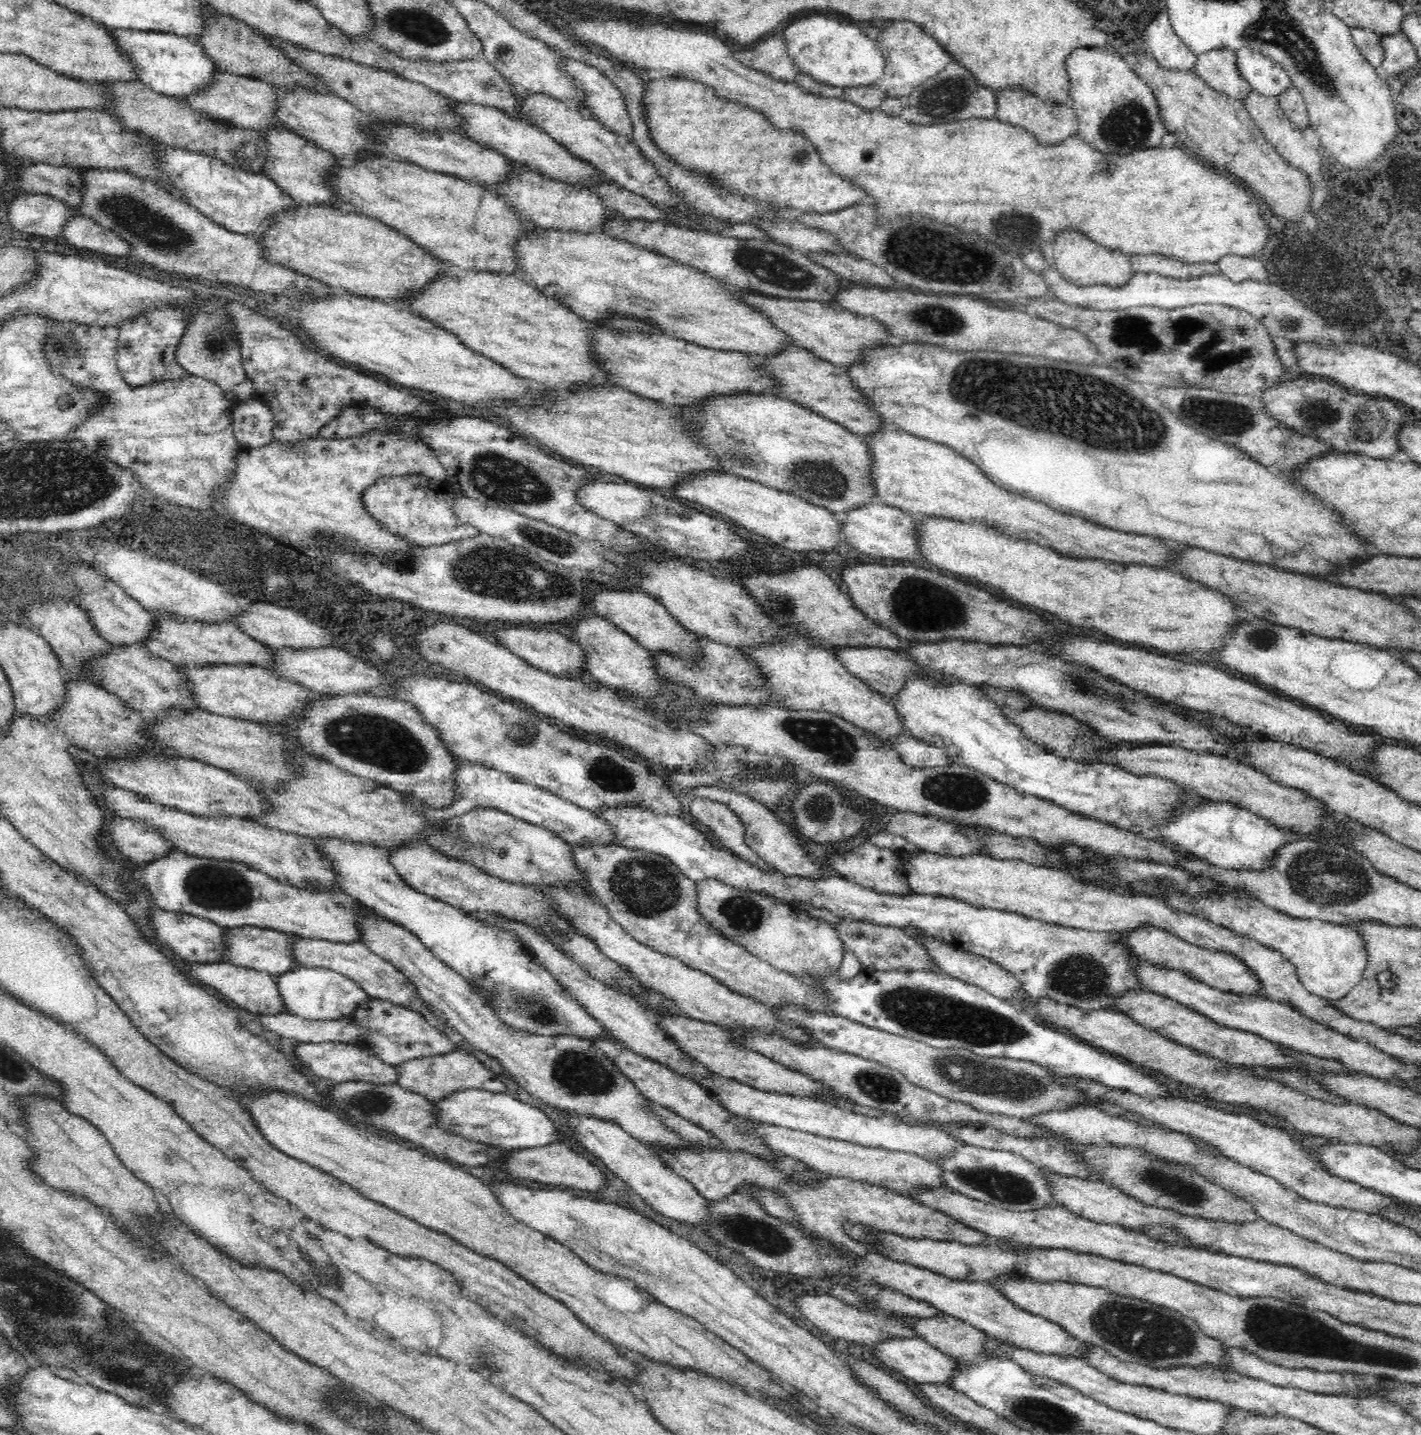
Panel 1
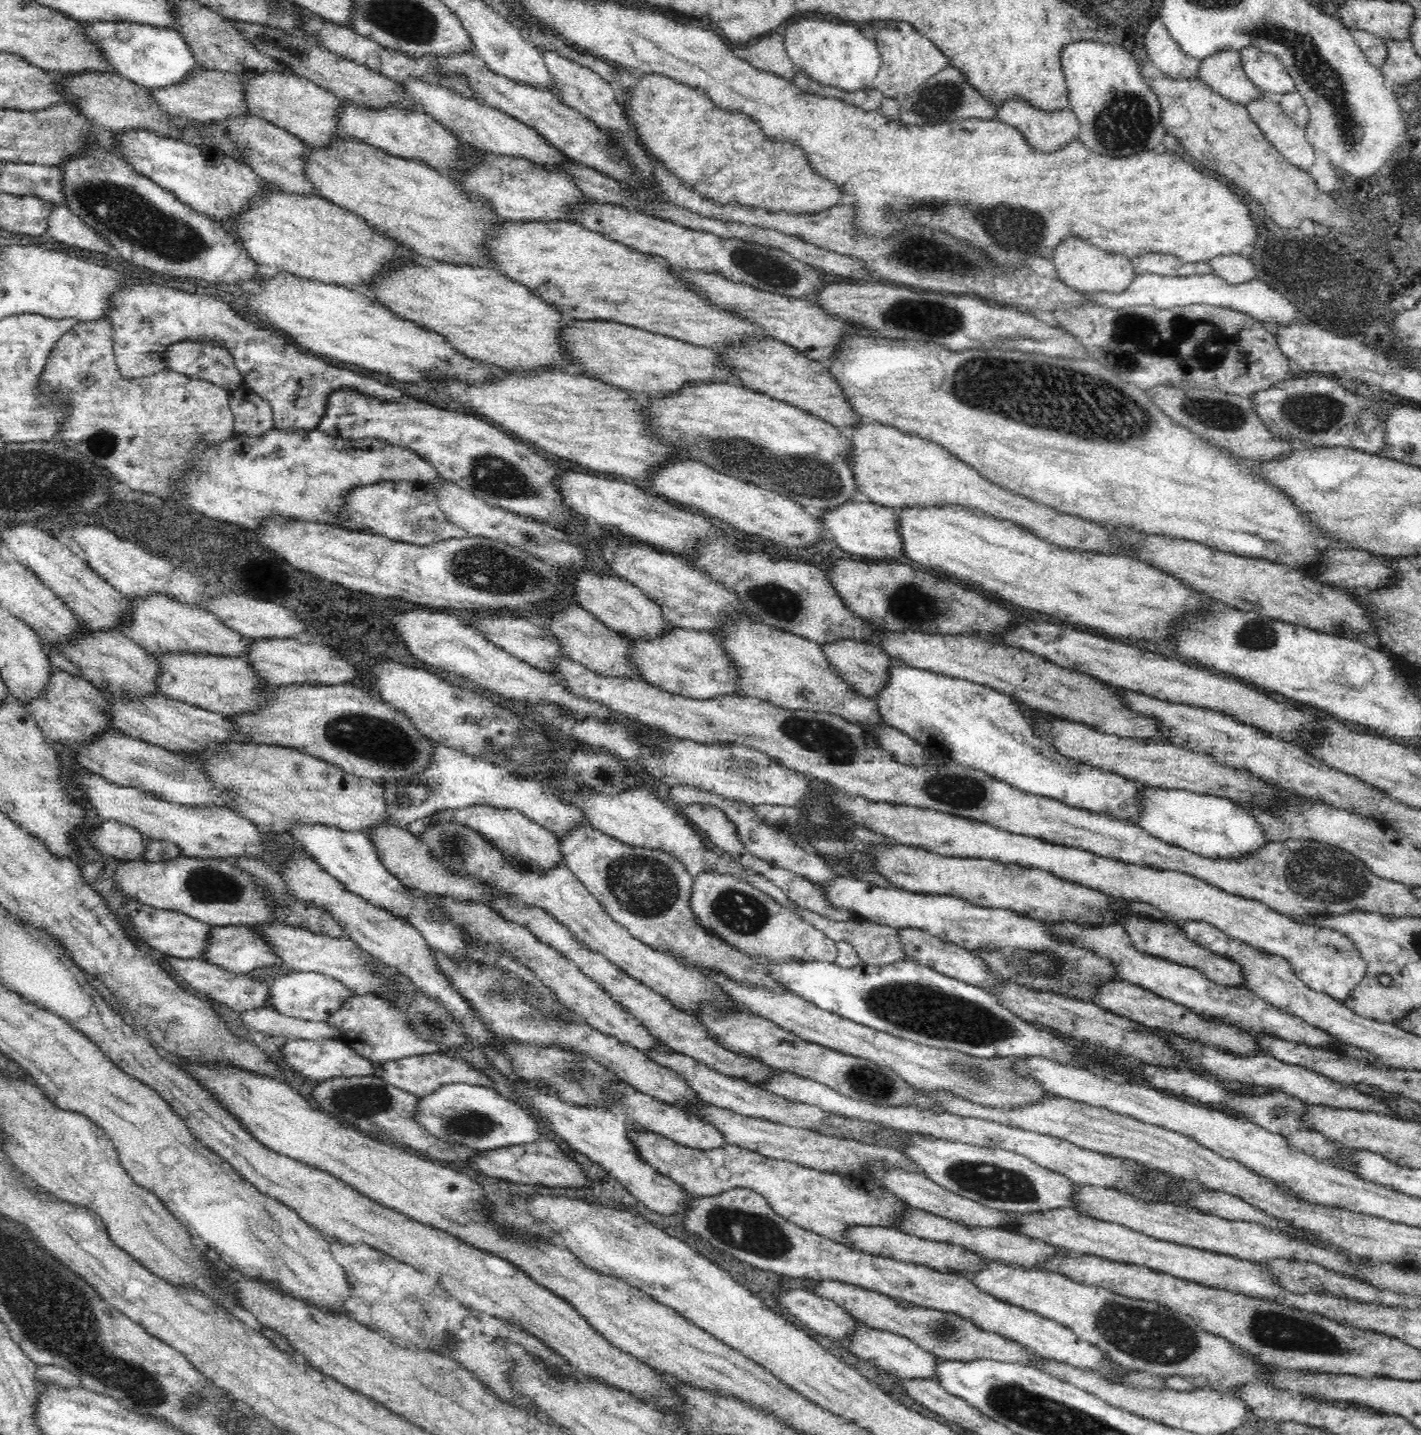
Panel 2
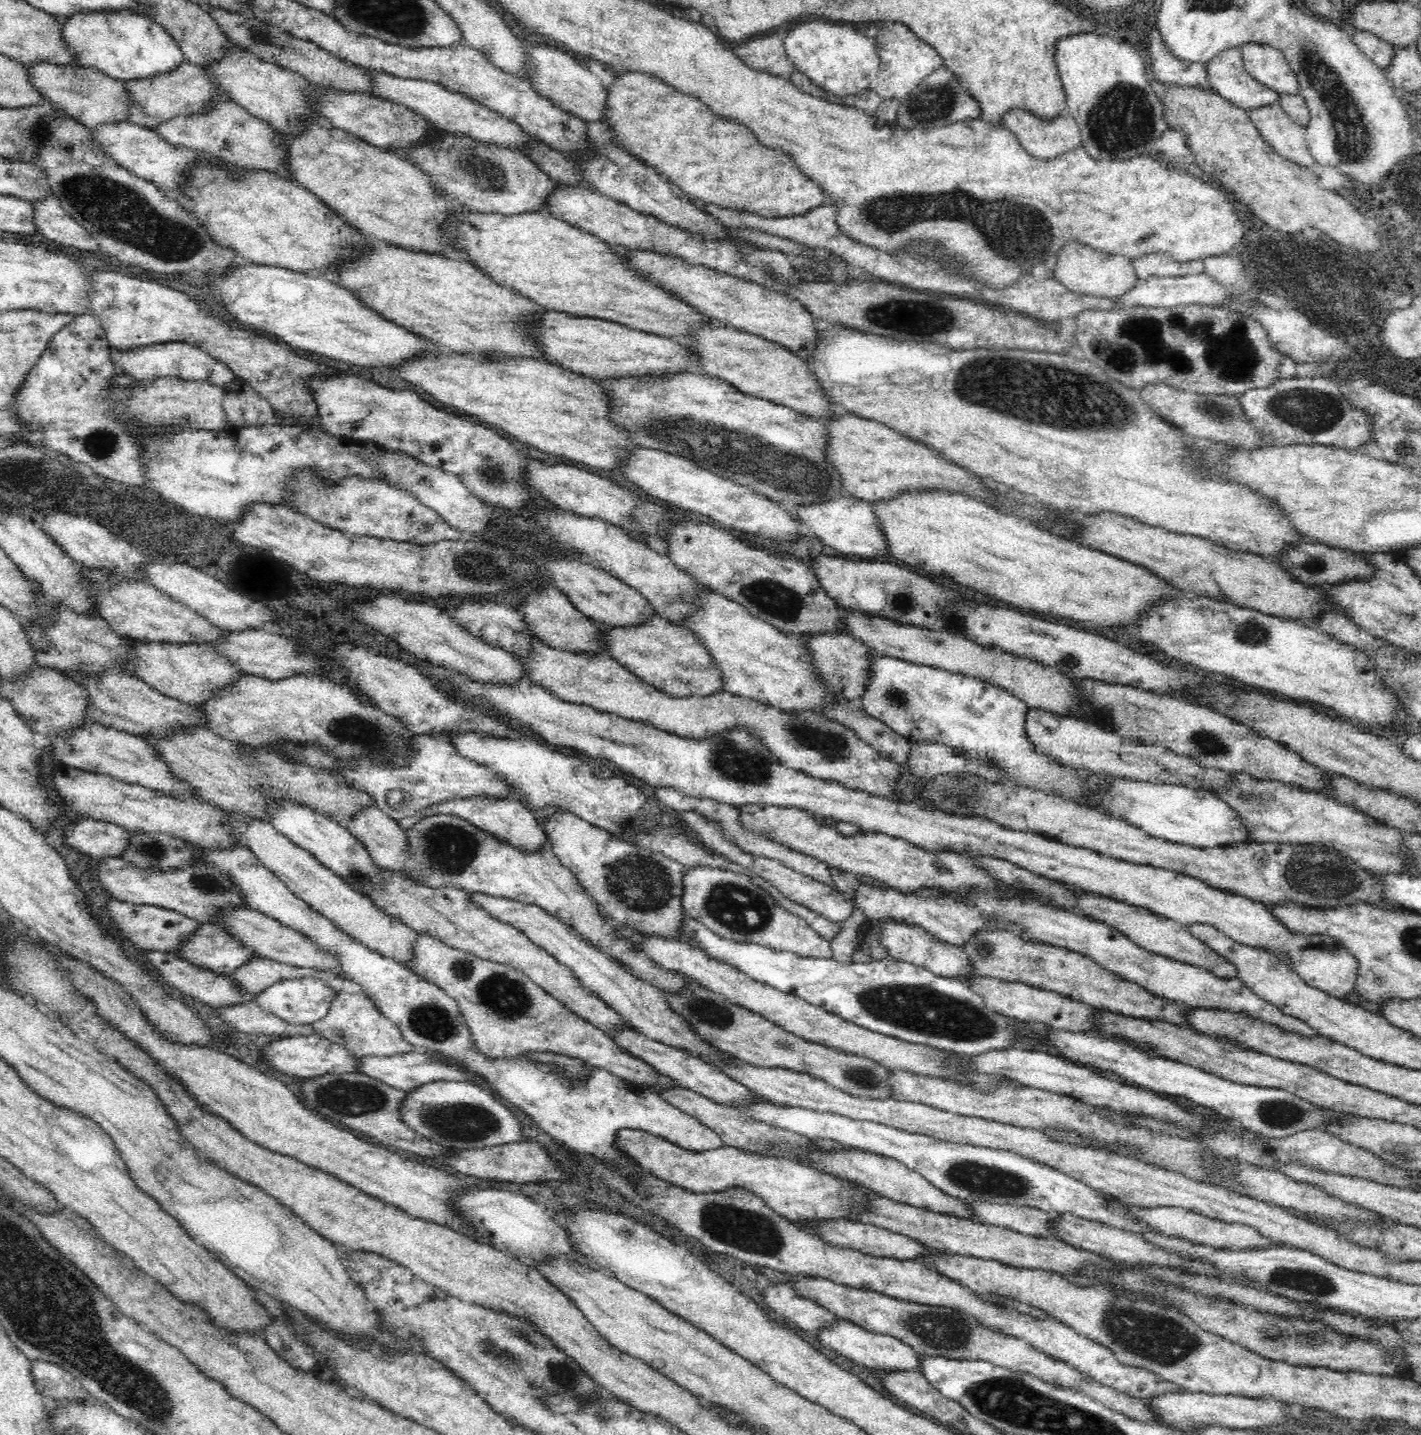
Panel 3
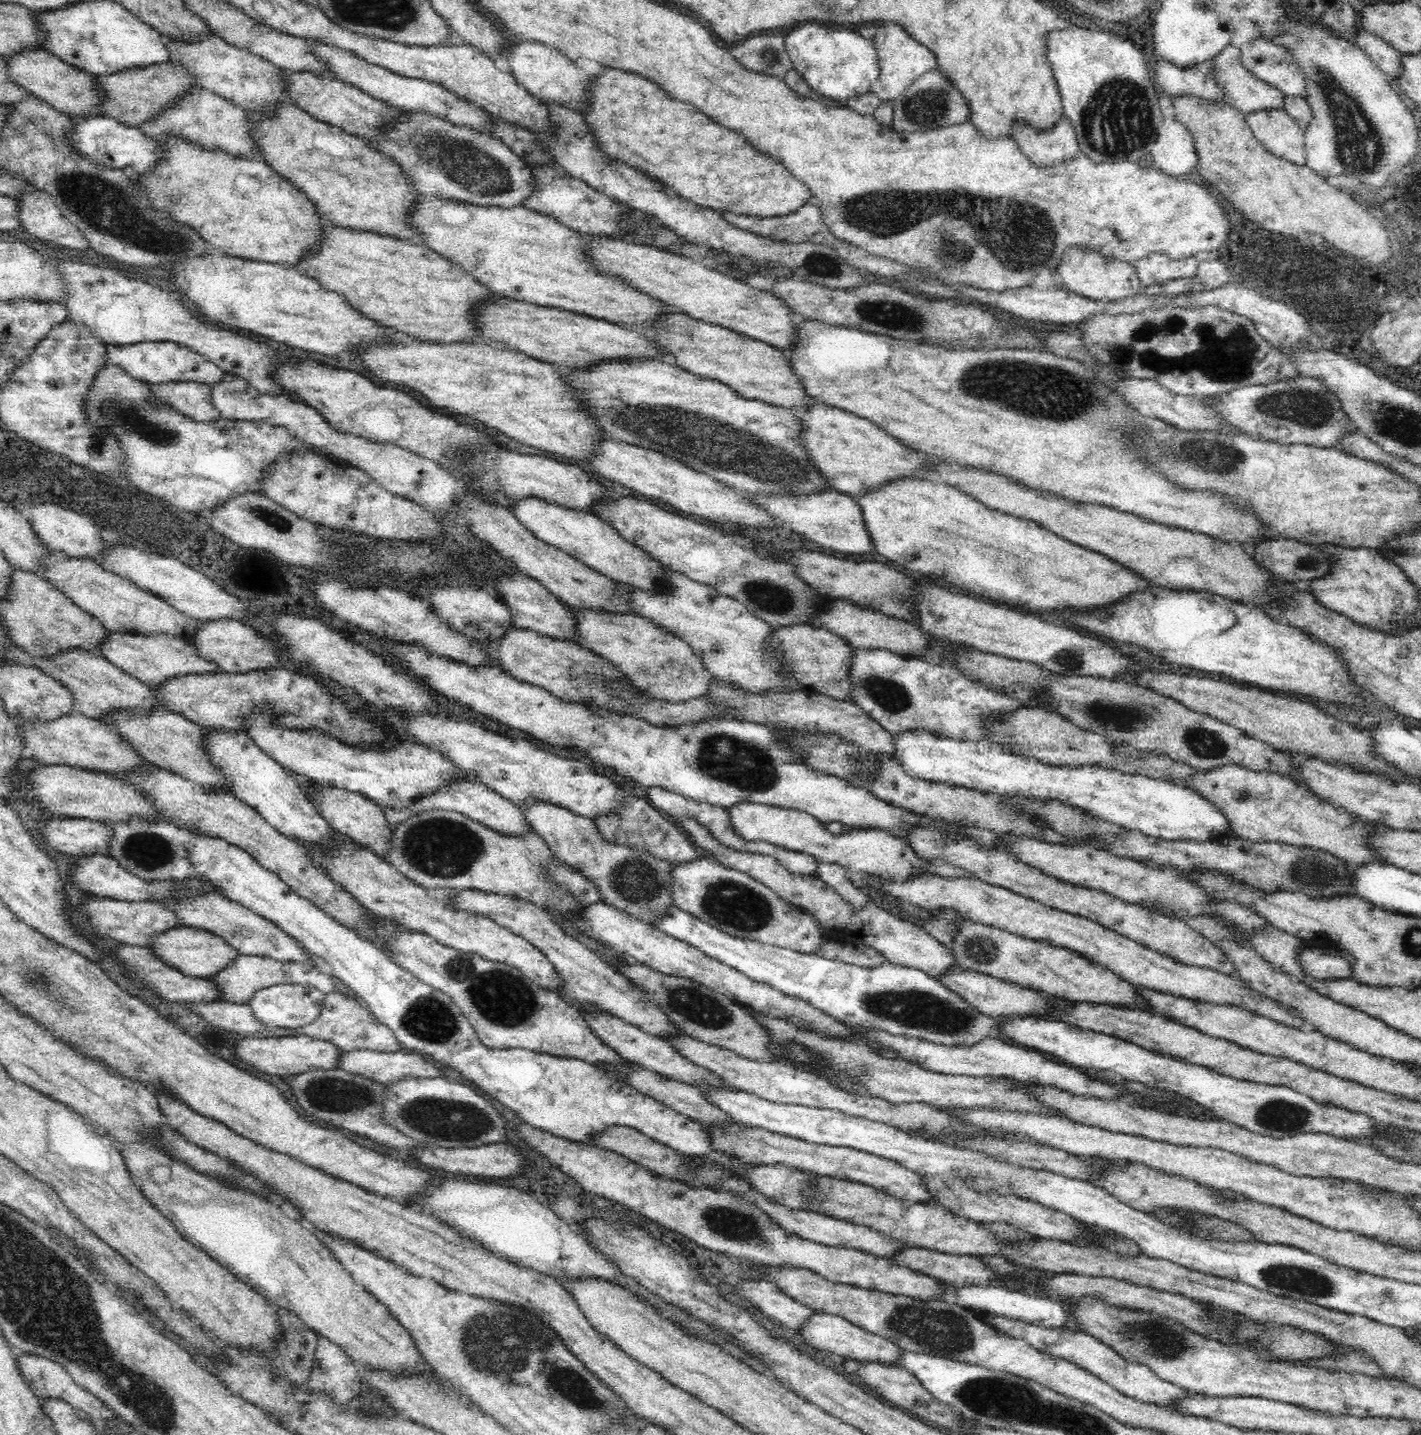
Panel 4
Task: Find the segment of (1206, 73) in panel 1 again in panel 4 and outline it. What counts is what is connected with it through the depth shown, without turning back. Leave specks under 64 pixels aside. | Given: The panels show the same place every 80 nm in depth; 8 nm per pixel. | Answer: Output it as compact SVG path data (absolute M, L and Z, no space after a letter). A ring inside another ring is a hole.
M1229 46L1218 56L1214 57L1214 81L1218 85L1218 89L1222 91L1222 96L1228 102L1231 102L1237 109L1245 114L1262 109L1280 108L1283 106L1285 95L1268 85L1268 83L1256 78L1250 73L1240 60L1241 49Z

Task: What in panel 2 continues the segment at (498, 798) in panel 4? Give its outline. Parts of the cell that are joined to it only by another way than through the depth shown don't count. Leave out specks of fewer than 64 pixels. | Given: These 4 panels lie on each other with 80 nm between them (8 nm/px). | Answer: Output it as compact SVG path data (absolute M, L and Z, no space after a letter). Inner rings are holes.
M488 805L468 807L466 810L442 810L430 818L421 818L406 825L410 833L418 836L425 832L432 824L454 823L473 830L482 840L491 844L495 850L501 852L505 862L511 866L525 868L533 874L548 874L552 868L566 866L566 859L562 853L562 841L551 830L543 828L534 822L522 817L516 811L496 808Z

